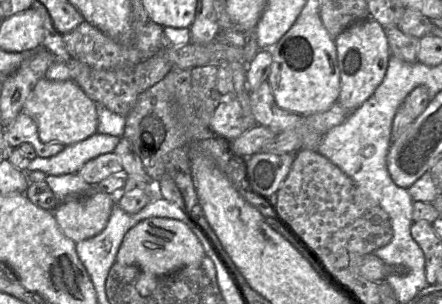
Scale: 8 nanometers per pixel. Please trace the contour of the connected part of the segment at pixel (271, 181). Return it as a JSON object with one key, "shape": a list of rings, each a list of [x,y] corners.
{"shape":[[[258,152],[248,157],[247,177],[252,189],[263,197],[275,194],[291,170],[295,154]]]}

